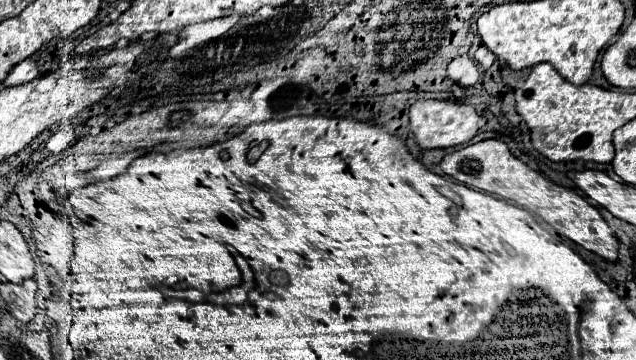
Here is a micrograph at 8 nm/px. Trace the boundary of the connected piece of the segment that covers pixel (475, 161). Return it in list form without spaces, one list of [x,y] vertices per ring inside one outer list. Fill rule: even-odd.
[[[486,139],[480,143],[468,145],[464,149],[458,149],[454,153],[448,153],[442,159],[440,167],[446,175],[456,179],[458,183],[464,183],[470,189],[480,189],[486,193],[500,195],[506,201],[512,201],[518,207],[542,217],[546,223],[550,223],[558,231],[558,235],[568,237],[570,241],[578,243],[580,247],[608,261],[618,261],[618,239],[614,237],[612,229],[602,219],[598,209],[594,209],[584,197],[580,197],[572,189],[560,187],[544,179],[540,173],[536,173],[526,163],[516,159],[506,147],[506,143],[502,143],[500,139]]]

